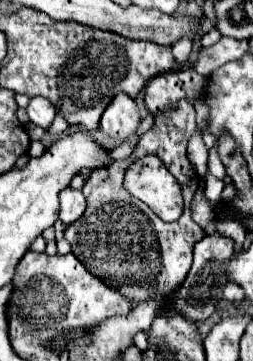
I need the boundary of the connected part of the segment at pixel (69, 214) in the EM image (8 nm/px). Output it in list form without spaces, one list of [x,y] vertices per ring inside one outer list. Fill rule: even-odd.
[[[74,189],[60,191],[60,221],[64,225],[70,225],[78,217],[82,217],[84,209],[86,209],[86,199],[82,191],[74,191]]]

